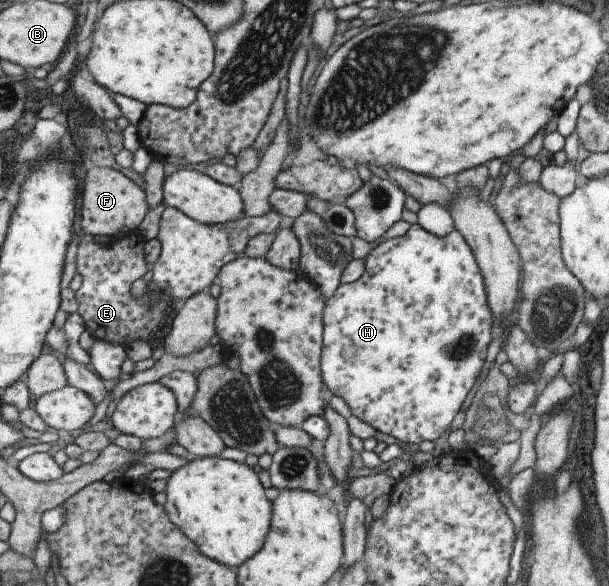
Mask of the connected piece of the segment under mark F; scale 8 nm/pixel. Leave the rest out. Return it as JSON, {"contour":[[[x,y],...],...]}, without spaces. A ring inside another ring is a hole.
{"contour":[[[93,167],[85,172],[81,192],[81,210],[79,222],[82,232],[99,236],[119,237],[126,231],[135,230],[147,212],[145,194],[133,181],[108,167]]]}

